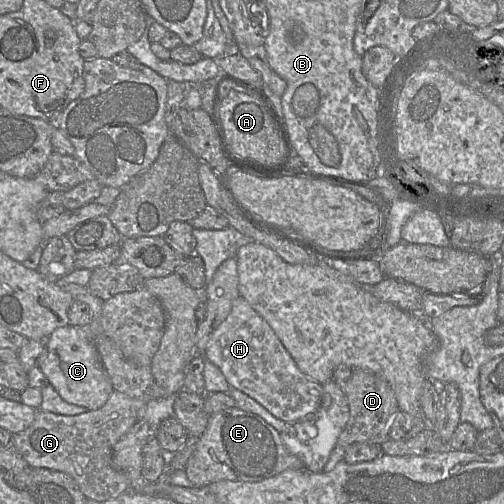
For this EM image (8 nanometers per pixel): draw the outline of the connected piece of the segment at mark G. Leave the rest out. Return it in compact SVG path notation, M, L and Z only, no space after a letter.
M180 371L168 379L167 387L155 382L142 398L130 397L114 390L101 408L79 415L60 415L38 409L33 423L26 430L13 434L11 445L30 467L47 468L69 474L86 498L98 502L115 499L131 490L131 482L125 474L113 467L114 446L144 418L145 406L149 401L179 394L184 389L184 379L185 371Z

